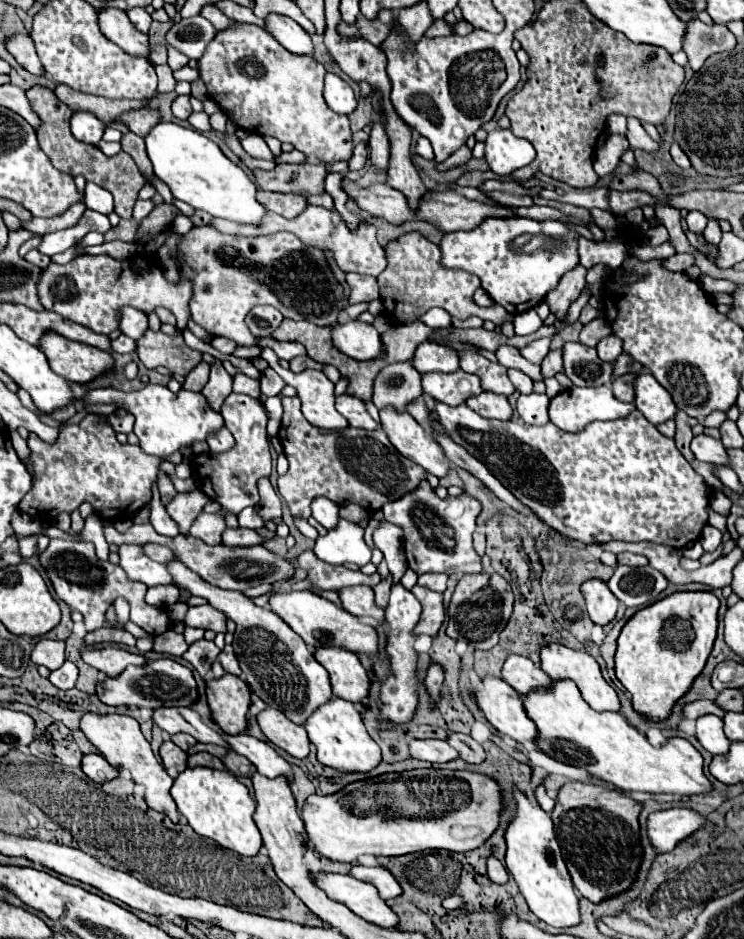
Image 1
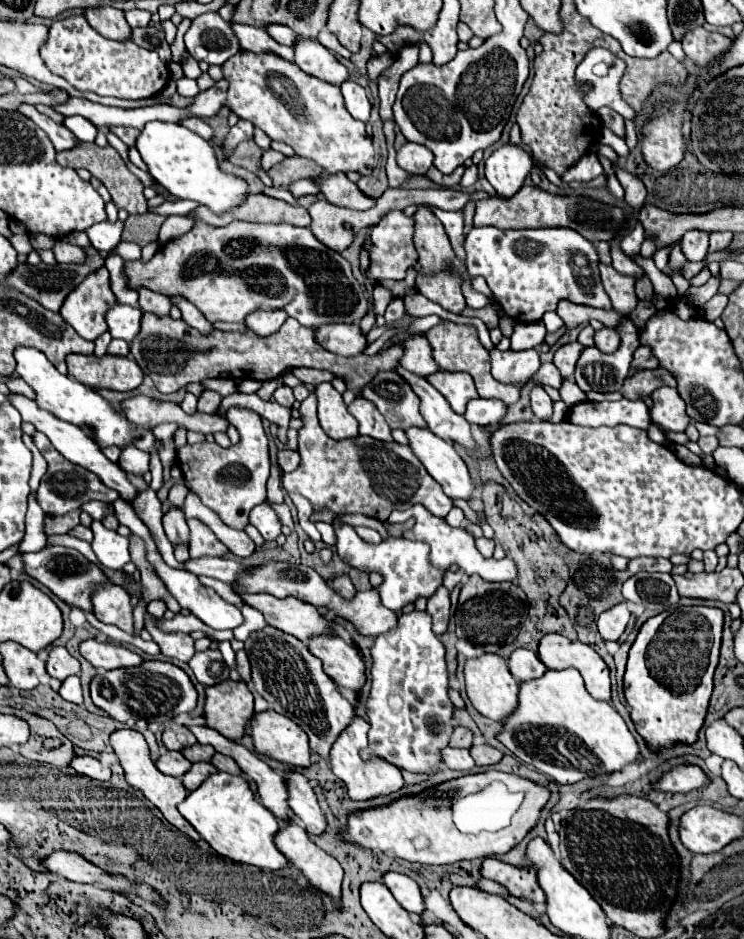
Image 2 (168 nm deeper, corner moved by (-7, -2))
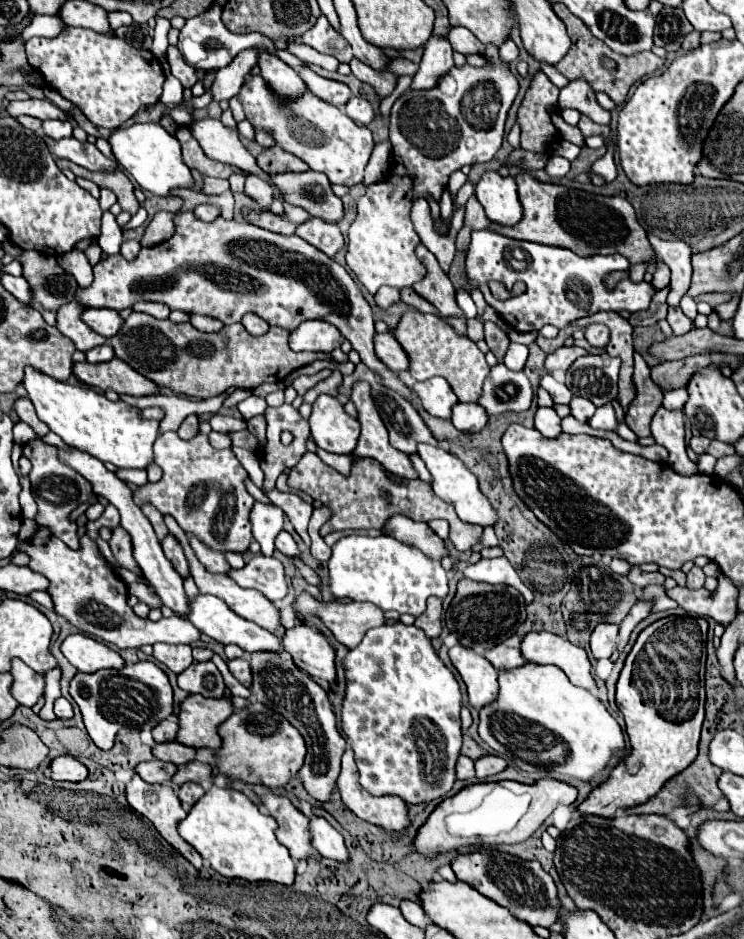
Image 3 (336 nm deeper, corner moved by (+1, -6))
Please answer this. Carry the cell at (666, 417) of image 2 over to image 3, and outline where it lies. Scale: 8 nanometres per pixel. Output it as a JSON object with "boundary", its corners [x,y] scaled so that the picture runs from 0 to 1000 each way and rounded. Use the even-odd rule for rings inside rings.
{"boundary":[[[886,433],[875,448],[875,465],[883,474],[894,476],[899,480],[899,495],[913,506],[931,506],[937,504],[937,495],[926,491],[921,480],[921,459],[918,459],[918,440],[915,438],[899,438],[894,433]]]}

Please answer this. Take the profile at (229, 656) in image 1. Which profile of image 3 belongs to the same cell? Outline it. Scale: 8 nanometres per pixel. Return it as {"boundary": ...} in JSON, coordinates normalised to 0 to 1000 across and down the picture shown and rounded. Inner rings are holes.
{"boundary":[[[313,702],[313,704],[308,704],[305,706],[308,708],[308,715],[313,717],[313,721],[321,725],[321,727],[327,727],[329,732],[337,732],[337,725],[340,725],[340,721],[337,721],[337,710],[335,710],[335,704],[332,702]]]}

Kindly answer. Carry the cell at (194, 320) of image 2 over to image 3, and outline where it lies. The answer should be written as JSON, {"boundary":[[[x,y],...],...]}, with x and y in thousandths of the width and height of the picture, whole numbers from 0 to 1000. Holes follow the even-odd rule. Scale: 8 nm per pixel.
{"boundary":[[[184,321],[176,325],[179,331],[192,331],[211,340],[223,340],[230,333],[230,329],[222,323],[212,323],[206,321]]]}

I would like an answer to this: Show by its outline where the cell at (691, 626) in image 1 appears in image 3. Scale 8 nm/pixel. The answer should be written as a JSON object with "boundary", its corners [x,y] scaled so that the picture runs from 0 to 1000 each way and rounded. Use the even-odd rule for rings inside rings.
{"boundary":[[[899,657],[875,663],[862,672],[843,700],[843,706],[829,725],[829,753],[840,764],[840,774],[845,783],[848,802],[837,808],[837,817],[824,819],[824,825],[805,838],[800,838],[792,849],[776,859],[781,868],[805,868],[824,872],[829,862],[845,862],[870,855],[888,838],[910,823],[915,823],[937,806],[940,781],[948,761],[948,683],[950,683],[950,661],[942,657]],[[862,810],[862,821],[856,825],[843,825],[843,819]]]}

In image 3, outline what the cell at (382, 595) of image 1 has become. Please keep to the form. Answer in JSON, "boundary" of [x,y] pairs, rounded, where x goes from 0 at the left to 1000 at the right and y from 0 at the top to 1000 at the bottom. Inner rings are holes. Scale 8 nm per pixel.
{"boundary":[[[407,632],[394,642],[399,655],[426,655],[448,674],[448,678],[474,691],[485,685],[488,676],[517,663],[515,651],[496,642],[477,642],[477,640],[445,640],[434,642],[421,638],[415,632]]]}

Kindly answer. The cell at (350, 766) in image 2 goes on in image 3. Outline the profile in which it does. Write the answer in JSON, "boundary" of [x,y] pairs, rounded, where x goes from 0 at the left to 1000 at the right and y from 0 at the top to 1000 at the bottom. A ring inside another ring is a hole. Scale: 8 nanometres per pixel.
{"boundary":[[[466,798],[461,804],[461,819],[453,832],[461,855],[488,874],[501,876],[520,885],[523,889],[542,889],[552,879],[547,868],[547,855],[531,847],[501,849],[480,832],[480,817],[474,810],[474,800]]]}

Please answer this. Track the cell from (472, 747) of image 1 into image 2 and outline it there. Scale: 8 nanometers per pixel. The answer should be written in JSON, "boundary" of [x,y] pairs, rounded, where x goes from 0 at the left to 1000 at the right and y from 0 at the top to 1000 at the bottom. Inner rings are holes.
{"boundary":[[[636,793],[630,800],[633,800],[641,815],[665,815],[676,806],[676,802],[660,793]]]}

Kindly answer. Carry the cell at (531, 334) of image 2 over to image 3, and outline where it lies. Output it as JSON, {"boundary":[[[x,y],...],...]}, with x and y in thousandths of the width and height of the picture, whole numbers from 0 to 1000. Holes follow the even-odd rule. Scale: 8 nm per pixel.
{"boundary":[[[687,365],[684,367],[684,374],[676,382],[676,387],[687,393],[687,395],[700,395],[706,391],[706,384],[708,384],[708,370],[706,367],[698,367],[698,365]]]}

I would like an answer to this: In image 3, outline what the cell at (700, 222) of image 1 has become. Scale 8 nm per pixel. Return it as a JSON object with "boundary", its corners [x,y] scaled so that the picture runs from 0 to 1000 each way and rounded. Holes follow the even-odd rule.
{"boundary":[[[870,249],[870,253],[875,263],[883,267],[883,274],[902,286],[902,310],[897,316],[897,325],[913,327],[913,321],[923,312],[929,299],[929,263],[915,255],[888,257],[878,249]]]}

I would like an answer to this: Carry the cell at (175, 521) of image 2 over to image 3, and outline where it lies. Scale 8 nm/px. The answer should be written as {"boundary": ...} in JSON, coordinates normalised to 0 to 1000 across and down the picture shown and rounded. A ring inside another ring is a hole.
{"boundary":[[[224,570],[224,572],[219,574],[216,583],[219,583],[219,587],[222,587],[222,593],[224,593],[227,600],[233,602],[233,606],[235,606],[246,617],[251,617],[251,614],[254,614],[254,602],[251,602],[251,595],[249,595],[246,585],[243,585],[243,580],[238,578],[238,574],[235,574],[233,570]]]}

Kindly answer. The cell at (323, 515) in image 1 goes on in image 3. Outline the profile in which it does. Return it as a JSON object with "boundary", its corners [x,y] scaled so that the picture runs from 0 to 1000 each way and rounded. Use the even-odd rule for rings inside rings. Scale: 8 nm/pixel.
{"boundary":[[[469,570],[448,580],[448,591],[442,595],[442,629],[450,640],[491,640],[515,651],[528,649],[563,657],[571,653],[571,642],[579,634],[595,638],[603,627],[601,608],[590,597],[577,595],[566,585],[544,580],[523,570]]]}

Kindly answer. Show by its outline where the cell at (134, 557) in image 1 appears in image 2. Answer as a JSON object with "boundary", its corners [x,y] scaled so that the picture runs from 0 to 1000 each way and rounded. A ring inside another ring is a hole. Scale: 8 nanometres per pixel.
{"boundary":[[[195,578],[195,583],[198,583],[200,600],[206,602],[211,614],[219,619],[219,623],[224,625],[224,629],[241,640],[241,644],[243,644],[246,649],[254,649],[259,655],[265,655],[276,666],[281,666],[281,668],[286,668],[286,670],[316,670],[319,666],[327,663],[324,651],[321,651],[316,644],[302,642],[286,627],[270,623],[267,617],[265,617],[265,612],[259,612],[259,610],[254,610],[254,608],[246,608],[246,606],[233,606],[233,604],[227,604],[227,602],[216,595],[216,591],[214,591],[208,578],[203,578],[203,580]]]}

